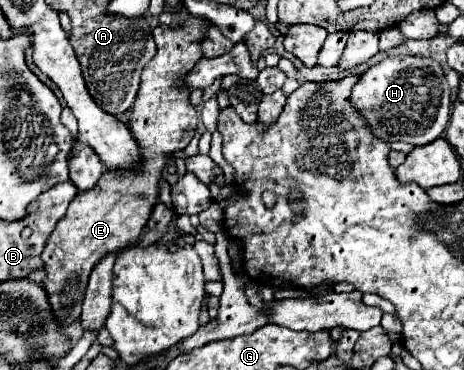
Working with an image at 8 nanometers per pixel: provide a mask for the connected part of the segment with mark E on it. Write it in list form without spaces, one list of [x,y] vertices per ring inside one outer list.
[[[188,16],[180,28],[170,28],[158,24],[154,28],[156,56],[142,70],[140,90],[130,112],[130,132],[138,140],[142,152],[142,172],[104,172],[96,188],[90,192],[78,192],[70,202],[66,216],[58,222],[50,234],[46,248],[42,252],[42,262],[46,278],[42,288],[48,294],[54,318],[60,328],[76,322],[80,316],[80,306],[84,300],[86,284],[94,266],[108,254],[120,252],[132,246],[142,232],[160,194],[160,180],[164,170],[164,158],[174,152],[182,152],[198,124],[196,108],[190,104],[190,90],[184,82],[186,74],[202,58],[202,36],[206,36],[208,20],[198,16]]]

